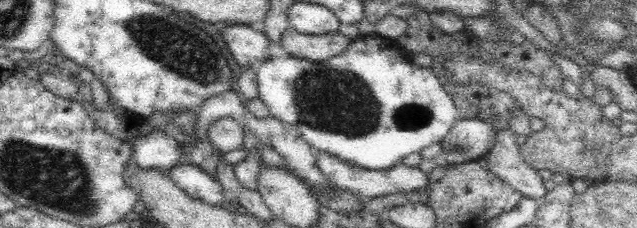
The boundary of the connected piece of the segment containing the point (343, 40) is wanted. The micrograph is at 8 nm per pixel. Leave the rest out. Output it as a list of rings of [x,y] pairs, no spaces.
[[[287,29],[282,33],[279,42],[293,57],[309,61],[325,61],[325,59],[331,59],[335,55],[345,53],[352,40],[353,37],[339,31],[321,35],[307,35],[297,33],[293,29]]]

